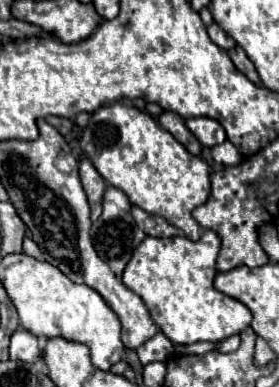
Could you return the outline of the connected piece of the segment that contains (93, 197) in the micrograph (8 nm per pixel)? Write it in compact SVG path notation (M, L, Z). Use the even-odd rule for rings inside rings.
M83 157L79 161L79 177L81 177L81 183L83 183L83 189L87 193L87 199L89 199L89 207L91 207L91 221L97 221L99 219L99 213L101 213L101 199L103 199L103 193L105 193L105 179L97 173L97 169L93 167L93 163Z

